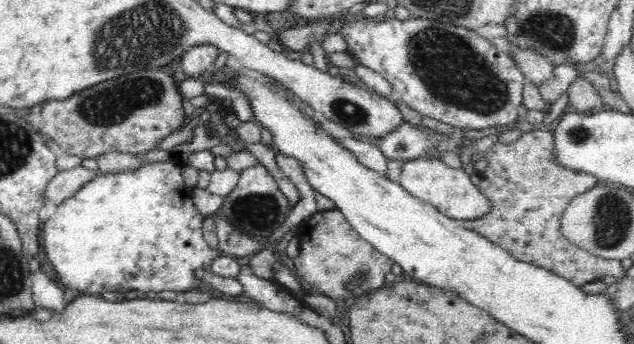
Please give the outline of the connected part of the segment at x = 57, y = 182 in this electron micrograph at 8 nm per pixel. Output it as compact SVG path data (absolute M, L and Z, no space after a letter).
M83 165L59 171L47 184L47 198L59 204L73 196L83 184L97 178L100 173L98 169L89 170Z

